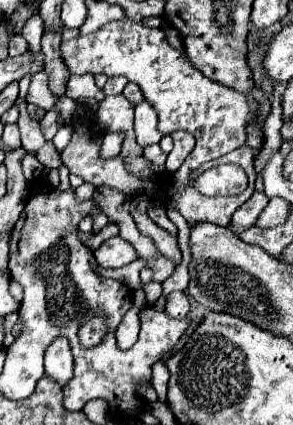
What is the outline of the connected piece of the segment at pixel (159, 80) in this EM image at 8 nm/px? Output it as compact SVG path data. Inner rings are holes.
M123 19L123 21L109 21L95 33L83 35L79 39L63 41L61 45L63 59L73 75L79 73L105 73L107 77L123 75L131 83L137 83L143 97L149 101L149 105L155 109L159 123L157 129L161 135L169 135L177 129L189 131L195 139L197 145L187 157L187 161L179 167L179 171L173 173L173 191L175 197L167 205L167 217L177 225L179 229L179 249L183 253L183 261L179 263L177 271L163 283L163 299L171 291L185 291L189 283L189 273L187 273L187 263L189 263L189 227L187 221L177 213L175 209L175 199L185 189L185 185L191 183L191 171L201 167L207 161L219 159L221 155L241 147L245 143L245 127L249 121L251 105L249 97L243 97L243 93L237 93L235 89L229 89L213 79L207 79L203 73L193 69L189 57L185 57L181 51L173 49L165 33L161 29L151 29L141 23Z

